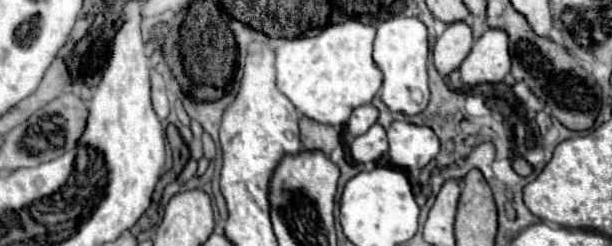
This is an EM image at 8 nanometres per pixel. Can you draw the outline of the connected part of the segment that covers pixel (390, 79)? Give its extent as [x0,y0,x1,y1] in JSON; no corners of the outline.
[374,18,430,116]

